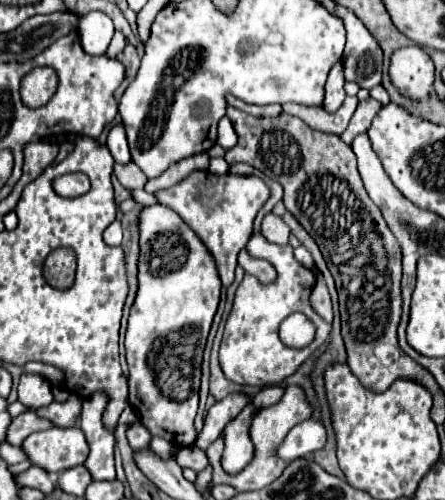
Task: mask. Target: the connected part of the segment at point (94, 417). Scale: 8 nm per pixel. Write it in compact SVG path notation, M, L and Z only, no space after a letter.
M103 391L93 393L91 397L83 399L81 411L81 429L87 435L87 443L91 453L85 461L85 467L91 471L95 479L115 479L115 461L113 461L113 443L115 437L109 429L105 429L101 417L109 403L109 395Z

